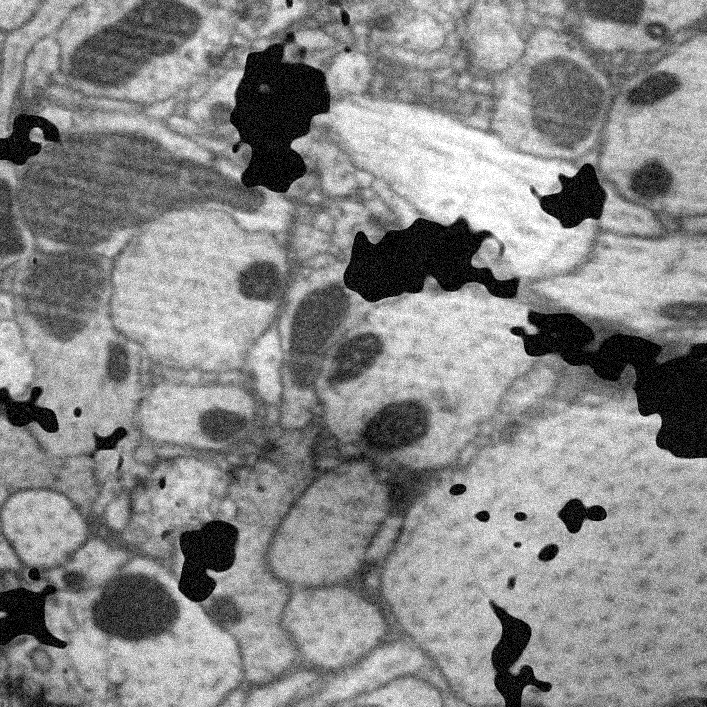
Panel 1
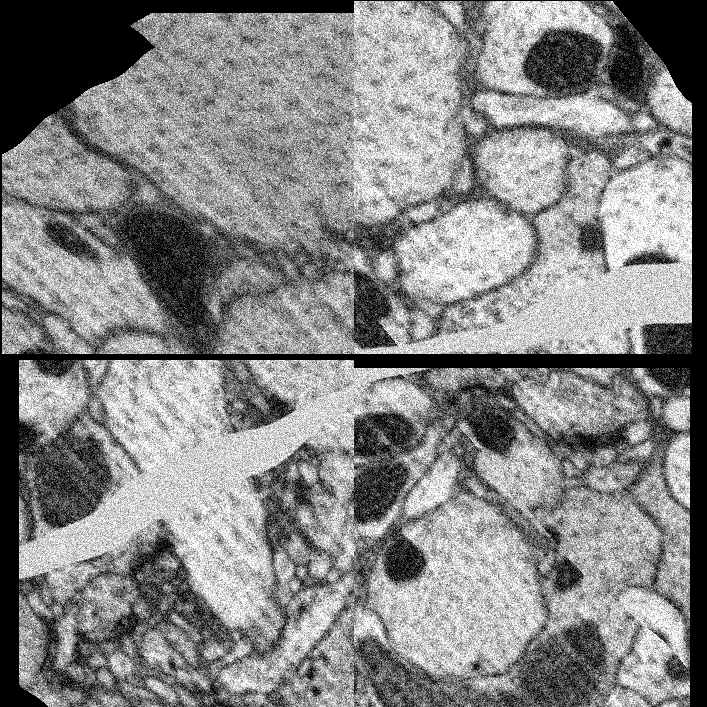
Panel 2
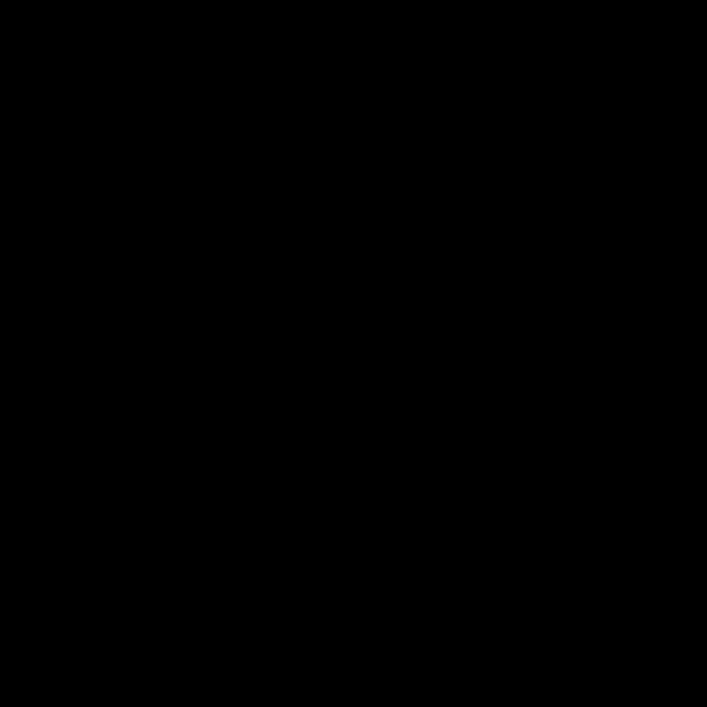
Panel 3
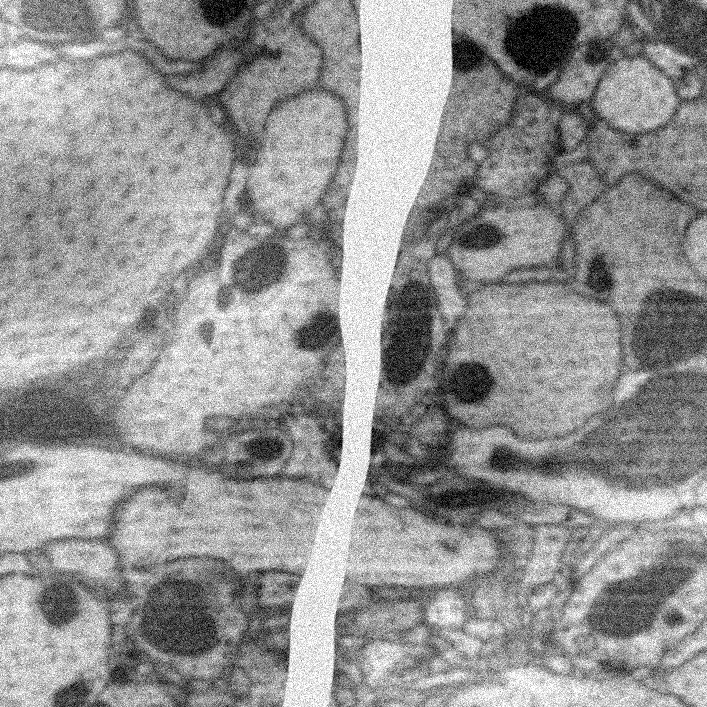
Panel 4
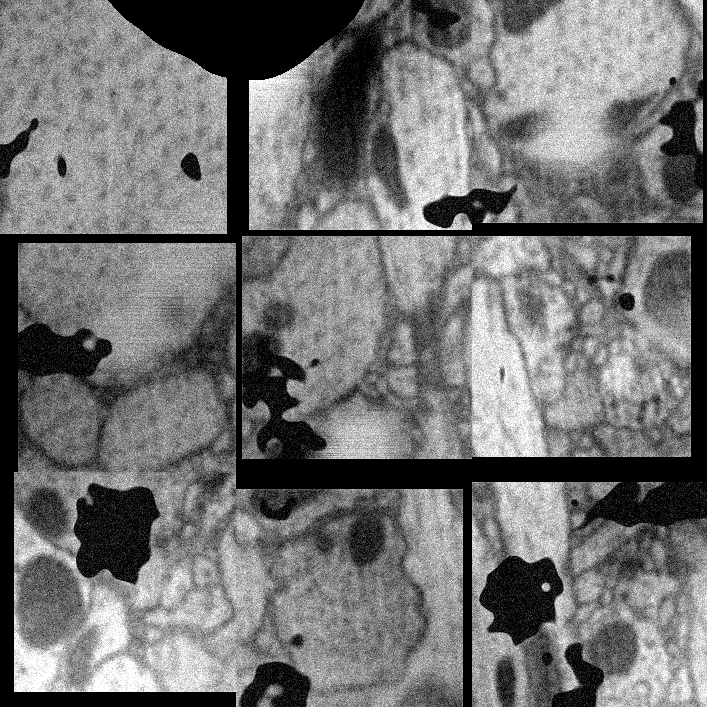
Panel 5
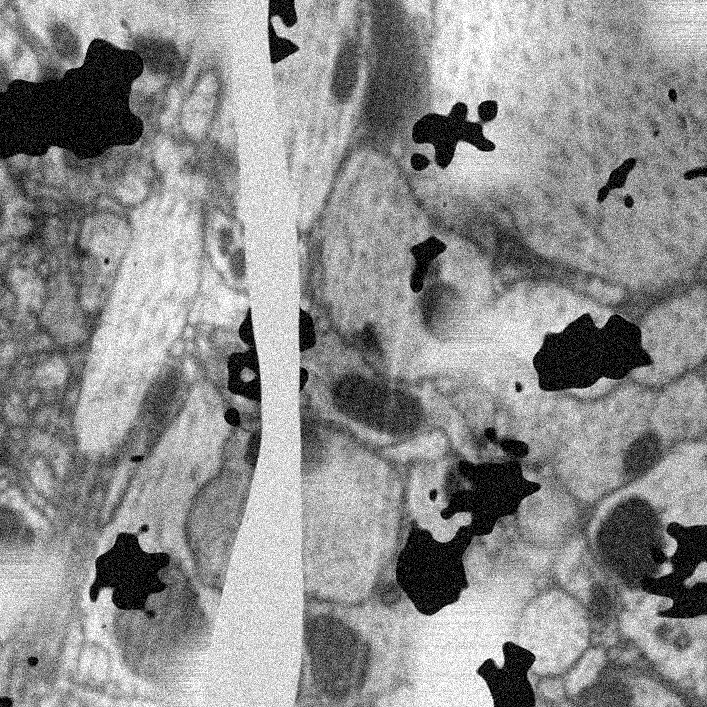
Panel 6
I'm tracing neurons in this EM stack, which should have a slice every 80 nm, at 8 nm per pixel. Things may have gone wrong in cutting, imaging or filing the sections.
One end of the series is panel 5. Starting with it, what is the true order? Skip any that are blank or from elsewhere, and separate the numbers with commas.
5, 6, 4, 1, 2

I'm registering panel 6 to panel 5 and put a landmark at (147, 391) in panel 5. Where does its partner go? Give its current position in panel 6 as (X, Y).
(587, 296)

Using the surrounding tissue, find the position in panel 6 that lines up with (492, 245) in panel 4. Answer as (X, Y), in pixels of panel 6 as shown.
(443, 501)

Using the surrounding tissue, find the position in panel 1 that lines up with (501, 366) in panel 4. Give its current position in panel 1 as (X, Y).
(230, 289)

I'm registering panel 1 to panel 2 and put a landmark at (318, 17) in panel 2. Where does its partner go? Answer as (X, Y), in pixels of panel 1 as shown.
(591, 626)

